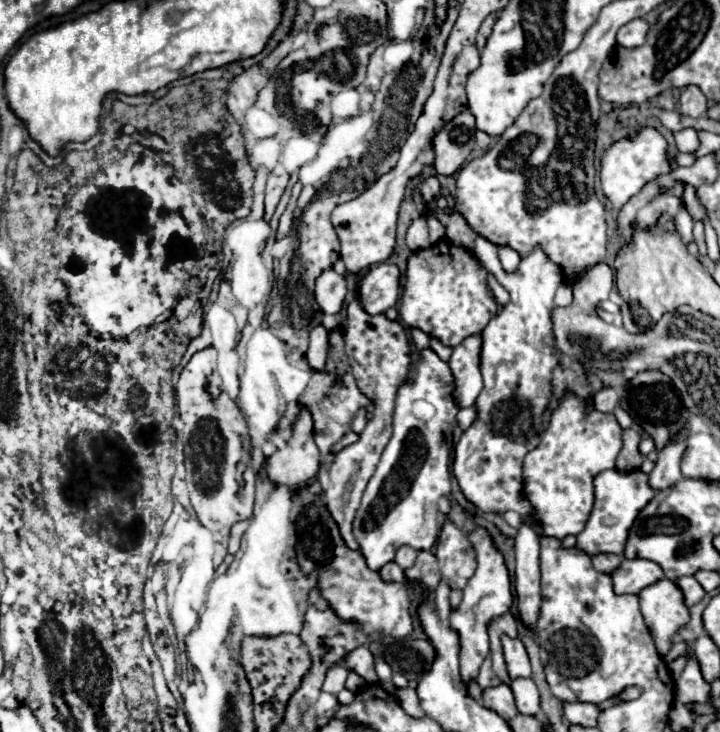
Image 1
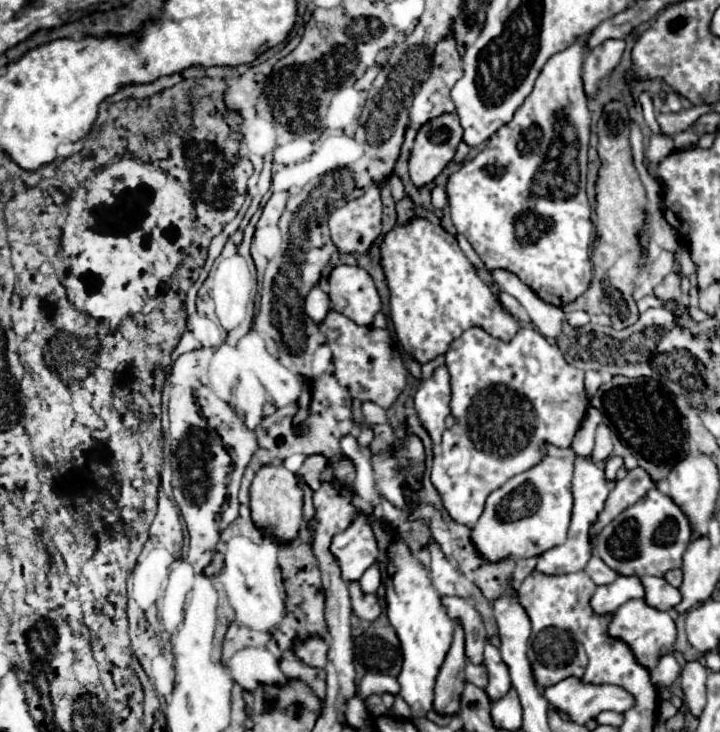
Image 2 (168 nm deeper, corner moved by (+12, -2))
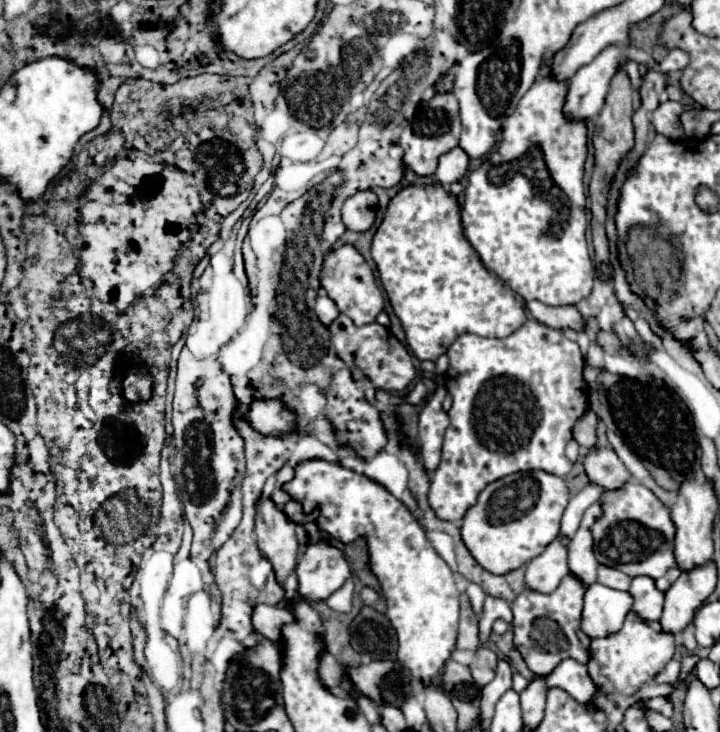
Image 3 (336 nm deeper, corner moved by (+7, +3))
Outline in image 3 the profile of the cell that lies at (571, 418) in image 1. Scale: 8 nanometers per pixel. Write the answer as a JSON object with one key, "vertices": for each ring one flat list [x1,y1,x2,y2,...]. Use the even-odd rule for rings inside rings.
{"vertices":[[521,471,489,483,479,495,477,505,471,507,463,519,463,543,481,567,495,575,505,575,533,557,541,555,545,547,559,537,561,517,569,503,569,487,565,477,547,471]]}

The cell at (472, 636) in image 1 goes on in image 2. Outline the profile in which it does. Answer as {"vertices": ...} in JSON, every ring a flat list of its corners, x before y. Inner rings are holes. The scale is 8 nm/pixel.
{"vertices":[[456,624,454,642,446,654,444,664,436,676,434,684,434,710,440,716,456,716,460,694,464,690,464,668,466,668,466,654,464,654,464,634,462,628]]}

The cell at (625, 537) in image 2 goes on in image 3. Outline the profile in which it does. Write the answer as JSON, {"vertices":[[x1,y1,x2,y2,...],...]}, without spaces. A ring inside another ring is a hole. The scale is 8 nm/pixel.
{"vertices":[[627,481,621,489,603,493,603,517,593,525,597,543,597,561,607,567,617,567,629,577,649,575,659,579,669,567,675,567,675,523,669,509,647,487]]}

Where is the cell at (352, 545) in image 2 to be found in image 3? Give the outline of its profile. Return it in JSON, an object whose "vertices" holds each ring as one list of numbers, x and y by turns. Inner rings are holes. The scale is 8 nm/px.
{"vertices":[[321,539,307,547,297,563,297,575,299,593,319,601,327,599,351,577,351,563,345,559,341,549,331,545,327,539]]}

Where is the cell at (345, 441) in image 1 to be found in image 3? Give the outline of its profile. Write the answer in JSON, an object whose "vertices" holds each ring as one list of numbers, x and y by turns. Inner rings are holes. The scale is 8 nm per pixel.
{"vertices":[[291,499,291,501,283,507,283,511,285,511,285,513,289,515,289,519,293,519,295,523,313,521,313,519,317,519,317,517,319,517,319,509,311,511,311,513,305,513,305,511,303,511,303,505,301,505,299,501,295,501,295,499]]}

